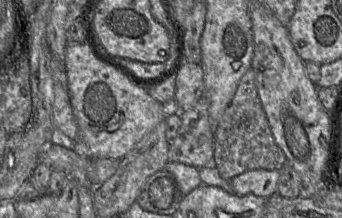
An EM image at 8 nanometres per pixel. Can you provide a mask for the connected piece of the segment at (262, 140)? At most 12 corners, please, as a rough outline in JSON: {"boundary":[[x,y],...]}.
{"boundary":[[253,68],[216,125],[214,166],[227,181],[280,170]]}

